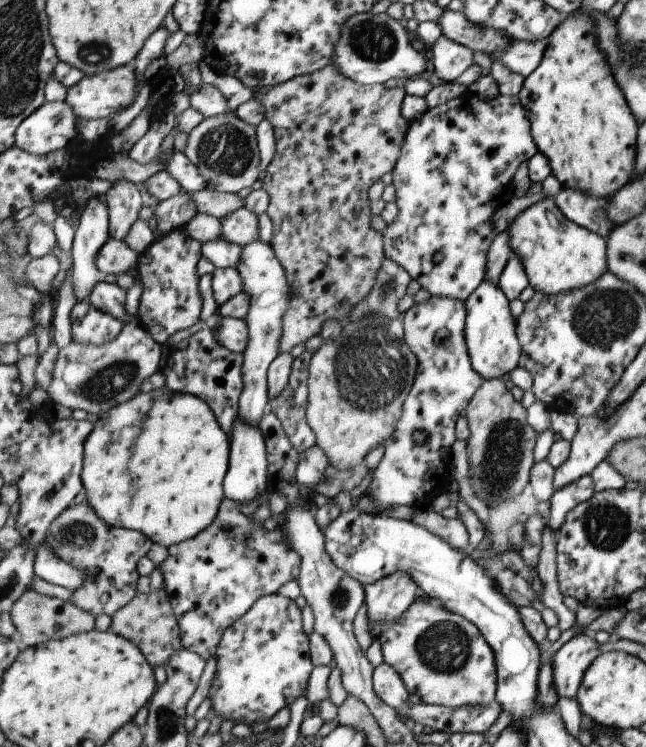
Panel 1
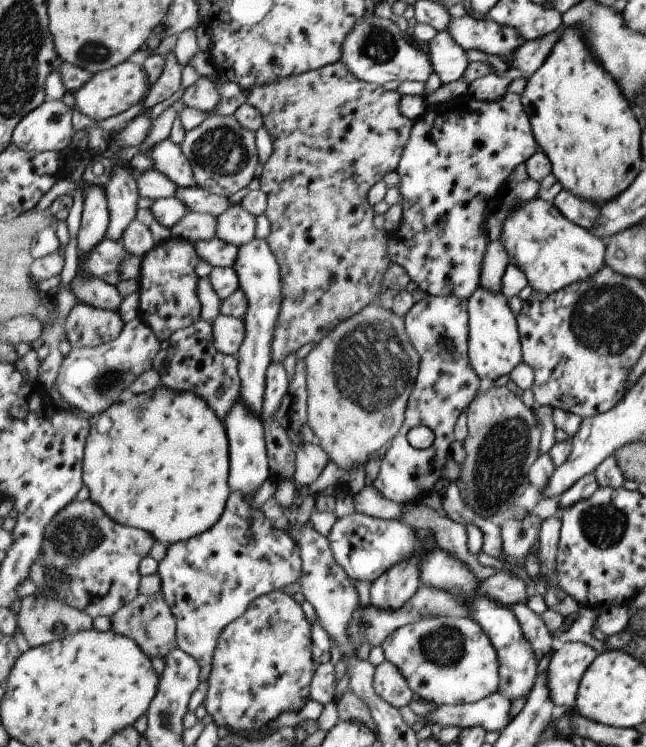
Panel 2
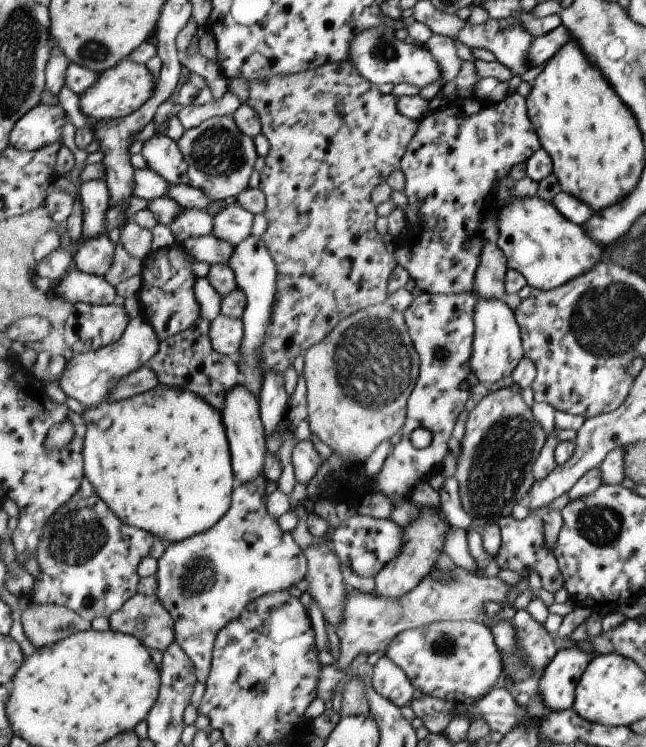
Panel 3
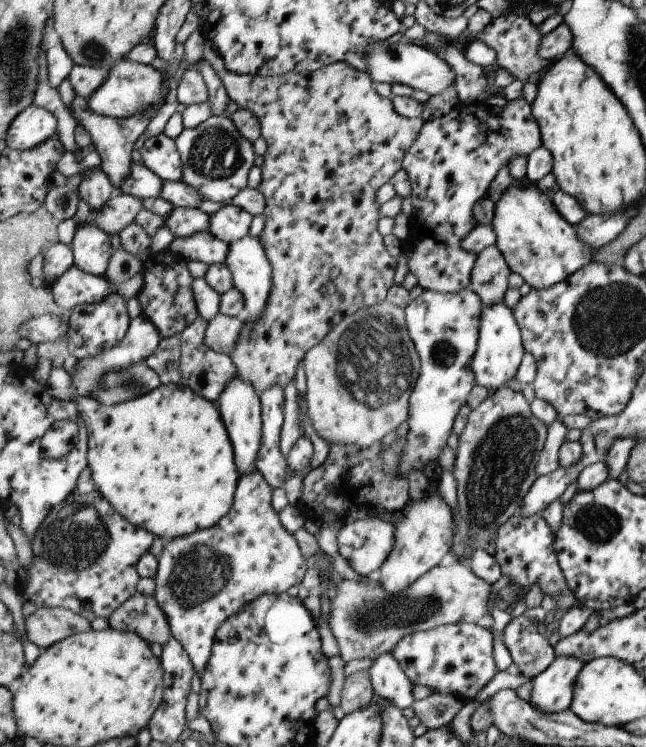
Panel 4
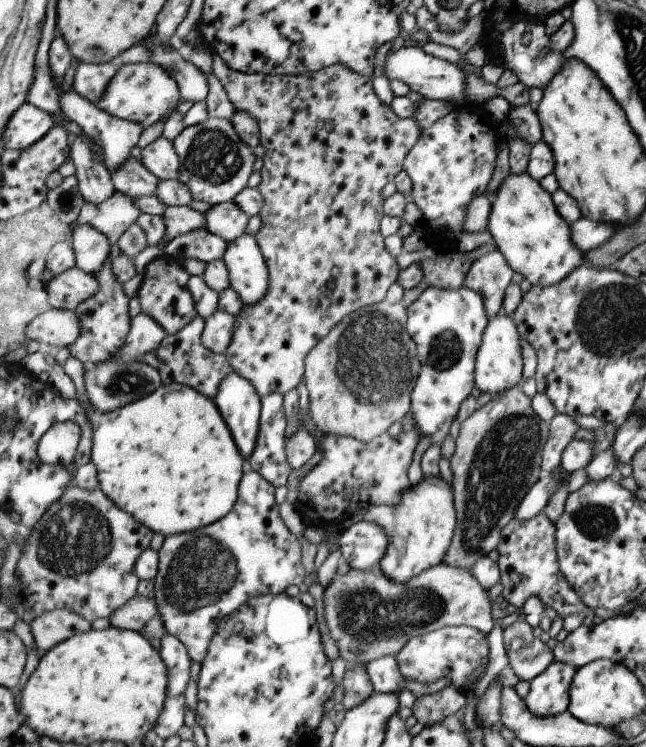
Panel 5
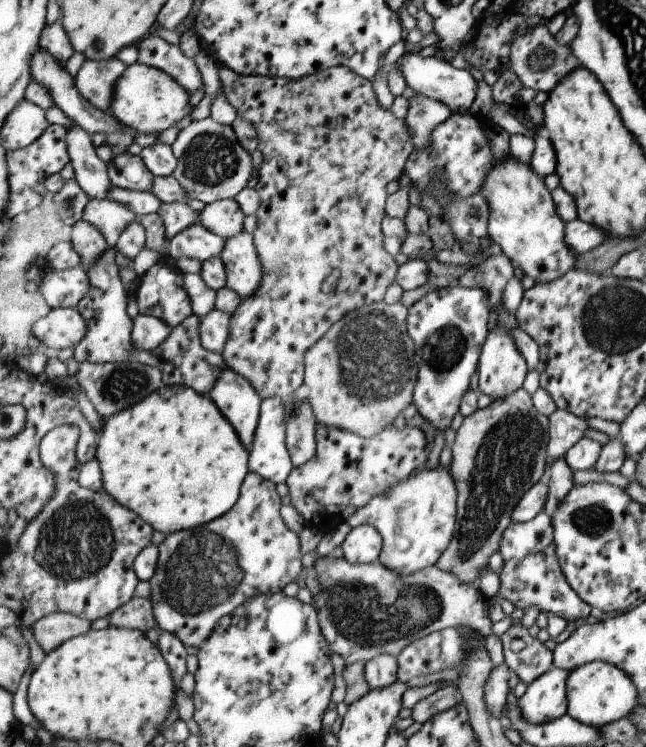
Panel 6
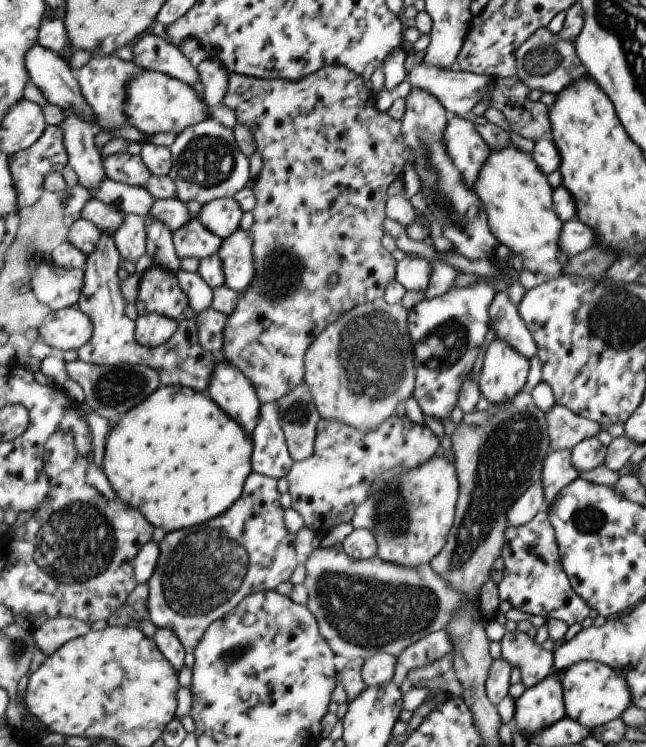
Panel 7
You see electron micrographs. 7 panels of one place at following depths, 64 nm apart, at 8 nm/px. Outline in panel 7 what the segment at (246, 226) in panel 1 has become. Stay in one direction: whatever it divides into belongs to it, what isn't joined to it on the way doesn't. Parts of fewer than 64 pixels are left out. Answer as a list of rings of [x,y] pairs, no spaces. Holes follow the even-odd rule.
[[[225,197],[202,205],[197,217],[211,232],[225,239],[241,228],[243,212],[235,197]]]

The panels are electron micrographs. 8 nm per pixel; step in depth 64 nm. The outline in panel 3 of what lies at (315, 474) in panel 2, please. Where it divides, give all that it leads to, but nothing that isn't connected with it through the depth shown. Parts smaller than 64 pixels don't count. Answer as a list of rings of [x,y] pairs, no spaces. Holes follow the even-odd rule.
[[[303,440],[294,446],[291,460],[295,479],[304,485],[315,478],[315,474],[319,472],[324,462],[315,444],[310,440]]]

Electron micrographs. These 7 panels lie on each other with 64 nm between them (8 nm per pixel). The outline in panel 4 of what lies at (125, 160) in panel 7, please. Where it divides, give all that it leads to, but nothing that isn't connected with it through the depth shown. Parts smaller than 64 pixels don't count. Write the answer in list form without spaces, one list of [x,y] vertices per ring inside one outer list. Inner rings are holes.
[[[142,162],[131,164],[131,176],[121,186],[125,194],[136,196],[141,200],[161,197],[165,181],[149,170]]]

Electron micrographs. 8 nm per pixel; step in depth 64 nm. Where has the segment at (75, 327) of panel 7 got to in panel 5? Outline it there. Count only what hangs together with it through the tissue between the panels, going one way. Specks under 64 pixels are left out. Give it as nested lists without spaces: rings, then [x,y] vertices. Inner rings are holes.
[[[51,309],[29,324],[27,336],[31,340],[65,348],[75,344],[81,338],[83,331],[84,325],[81,324],[77,312]]]

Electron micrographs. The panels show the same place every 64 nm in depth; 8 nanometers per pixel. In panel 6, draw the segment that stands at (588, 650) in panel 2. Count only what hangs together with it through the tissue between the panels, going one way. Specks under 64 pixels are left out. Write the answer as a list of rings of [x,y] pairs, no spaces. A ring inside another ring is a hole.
[[[553,667],[547,674],[537,678],[519,698],[523,720],[531,724],[545,724],[568,713],[567,680],[570,670]]]

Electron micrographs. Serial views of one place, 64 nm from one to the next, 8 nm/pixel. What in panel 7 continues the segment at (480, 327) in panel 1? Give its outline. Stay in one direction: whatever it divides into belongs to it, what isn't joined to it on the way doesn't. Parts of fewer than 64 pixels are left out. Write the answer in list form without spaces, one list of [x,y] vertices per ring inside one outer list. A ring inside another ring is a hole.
[[[492,336],[483,351],[479,371],[482,396],[490,404],[509,404],[520,395],[527,374],[529,359],[512,344]]]

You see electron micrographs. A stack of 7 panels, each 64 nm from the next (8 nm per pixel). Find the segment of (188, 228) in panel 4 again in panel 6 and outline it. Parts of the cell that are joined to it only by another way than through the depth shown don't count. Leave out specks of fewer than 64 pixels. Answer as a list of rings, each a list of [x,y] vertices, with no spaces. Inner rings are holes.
[[[163,202],[159,208],[159,216],[163,218],[167,230],[167,240],[191,228],[191,225],[197,224],[201,220],[201,213],[193,210],[189,202]]]

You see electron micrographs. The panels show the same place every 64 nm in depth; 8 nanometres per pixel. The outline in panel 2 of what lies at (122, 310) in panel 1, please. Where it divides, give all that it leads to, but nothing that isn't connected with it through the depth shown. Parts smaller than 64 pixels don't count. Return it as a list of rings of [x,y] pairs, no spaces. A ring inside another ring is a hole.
[[[78,273],[71,284],[73,292],[76,292],[79,302],[93,305],[97,308],[120,310],[124,297],[117,290],[117,286],[107,284],[99,277],[83,276]]]

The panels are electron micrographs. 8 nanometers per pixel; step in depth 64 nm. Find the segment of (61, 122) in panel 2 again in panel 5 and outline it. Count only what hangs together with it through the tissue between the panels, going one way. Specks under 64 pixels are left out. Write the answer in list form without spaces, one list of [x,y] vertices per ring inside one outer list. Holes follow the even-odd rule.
[[[25,102],[5,128],[5,146],[13,150],[31,148],[47,132],[51,132],[55,125],[52,114],[31,102]]]

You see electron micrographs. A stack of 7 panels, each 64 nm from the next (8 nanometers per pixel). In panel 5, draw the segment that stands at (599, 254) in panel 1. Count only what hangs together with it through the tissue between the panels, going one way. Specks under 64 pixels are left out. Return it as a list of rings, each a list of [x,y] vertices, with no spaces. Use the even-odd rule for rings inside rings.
[[[528,171],[521,174],[510,172],[505,182],[495,190],[492,203],[493,210],[488,231],[494,238],[496,248],[505,255],[515,273],[523,274],[532,286],[549,287],[560,283],[585,263],[587,253],[573,242],[572,225],[561,216],[556,208],[552,192],[545,189],[542,182],[531,176]]]

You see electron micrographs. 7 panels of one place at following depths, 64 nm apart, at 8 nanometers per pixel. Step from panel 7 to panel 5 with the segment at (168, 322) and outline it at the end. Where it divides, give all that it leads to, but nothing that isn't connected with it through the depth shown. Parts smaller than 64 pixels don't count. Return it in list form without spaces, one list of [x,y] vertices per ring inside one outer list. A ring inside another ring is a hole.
[[[142,312],[132,318],[132,330],[125,340],[125,348],[121,348],[115,361],[125,363],[129,360],[139,360],[143,354],[157,350],[165,336],[167,336],[165,328],[153,316],[147,316]]]

